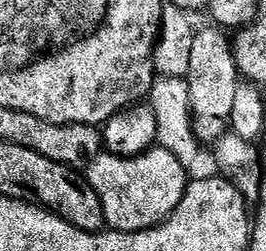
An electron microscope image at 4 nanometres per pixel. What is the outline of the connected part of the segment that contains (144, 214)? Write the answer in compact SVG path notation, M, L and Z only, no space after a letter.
M160 146L138 156L112 156L102 151L87 165L87 179L99 196L105 223L115 232L147 230L167 219L181 204L185 188L191 182L185 172L186 165Z

